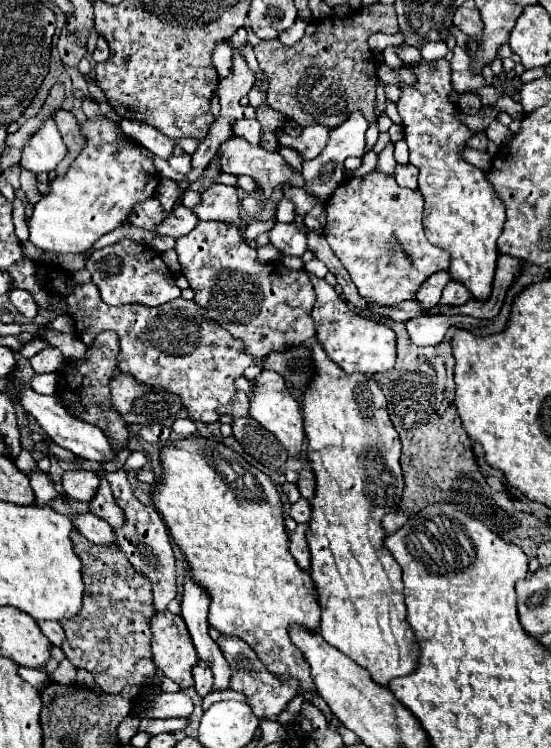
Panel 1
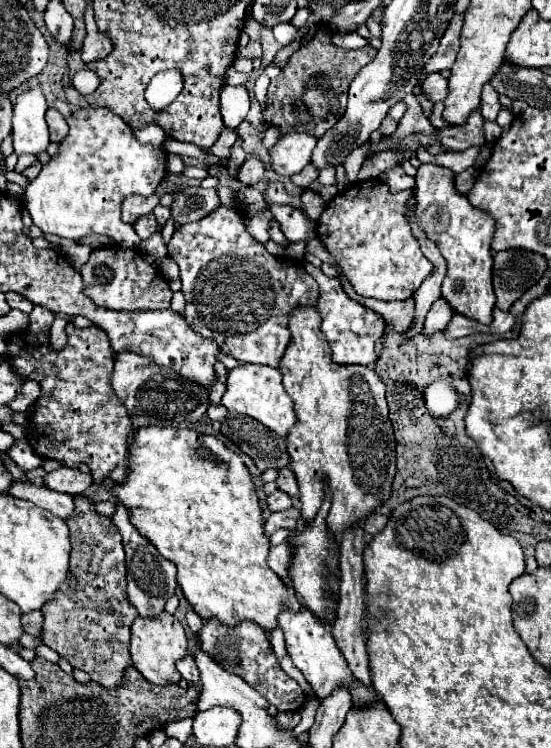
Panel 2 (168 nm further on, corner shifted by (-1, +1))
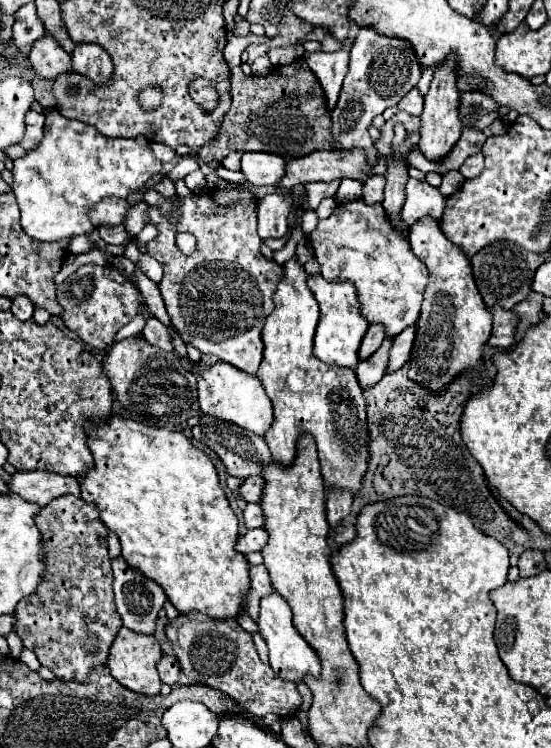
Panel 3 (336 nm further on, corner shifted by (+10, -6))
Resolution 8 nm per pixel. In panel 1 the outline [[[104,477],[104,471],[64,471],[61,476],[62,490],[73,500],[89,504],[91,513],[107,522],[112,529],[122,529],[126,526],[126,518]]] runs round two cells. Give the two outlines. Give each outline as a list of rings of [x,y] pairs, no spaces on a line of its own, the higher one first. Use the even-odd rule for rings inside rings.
[[[87,470],[64,471],[61,476],[62,490],[68,497],[89,504],[100,488],[98,473]]]
[[[99,471],[98,476],[100,476],[100,488],[89,503],[89,509],[97,518],[107,522],[112,529],[122,529],[126,526],[123,510],[118,506],[109,483],[104,480],[104,471]]]

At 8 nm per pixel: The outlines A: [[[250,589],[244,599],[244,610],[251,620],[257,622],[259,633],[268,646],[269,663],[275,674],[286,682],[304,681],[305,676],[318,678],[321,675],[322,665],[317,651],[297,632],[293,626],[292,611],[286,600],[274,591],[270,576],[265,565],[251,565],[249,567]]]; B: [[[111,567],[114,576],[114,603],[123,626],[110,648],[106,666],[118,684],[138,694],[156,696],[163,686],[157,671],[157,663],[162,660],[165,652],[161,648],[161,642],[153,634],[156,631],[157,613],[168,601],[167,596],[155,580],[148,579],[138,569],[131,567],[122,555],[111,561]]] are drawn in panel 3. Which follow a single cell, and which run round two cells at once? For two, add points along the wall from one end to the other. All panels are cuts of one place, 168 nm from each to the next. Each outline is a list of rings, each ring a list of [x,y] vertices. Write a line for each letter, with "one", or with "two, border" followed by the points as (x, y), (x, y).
A: two, border (273, 591), (259, 601), (257, 622)
B: two, border (123, 625), (131, 630), (152, 635)

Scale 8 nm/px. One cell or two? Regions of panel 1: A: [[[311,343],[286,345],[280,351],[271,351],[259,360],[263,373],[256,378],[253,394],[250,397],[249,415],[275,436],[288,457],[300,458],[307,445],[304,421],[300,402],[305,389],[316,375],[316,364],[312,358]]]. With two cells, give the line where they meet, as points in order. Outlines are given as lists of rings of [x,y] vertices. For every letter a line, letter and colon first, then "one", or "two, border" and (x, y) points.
A: two, border (263, 371), (265, 369), (274, 370), (287, 386), (287, 391), (299, 403)

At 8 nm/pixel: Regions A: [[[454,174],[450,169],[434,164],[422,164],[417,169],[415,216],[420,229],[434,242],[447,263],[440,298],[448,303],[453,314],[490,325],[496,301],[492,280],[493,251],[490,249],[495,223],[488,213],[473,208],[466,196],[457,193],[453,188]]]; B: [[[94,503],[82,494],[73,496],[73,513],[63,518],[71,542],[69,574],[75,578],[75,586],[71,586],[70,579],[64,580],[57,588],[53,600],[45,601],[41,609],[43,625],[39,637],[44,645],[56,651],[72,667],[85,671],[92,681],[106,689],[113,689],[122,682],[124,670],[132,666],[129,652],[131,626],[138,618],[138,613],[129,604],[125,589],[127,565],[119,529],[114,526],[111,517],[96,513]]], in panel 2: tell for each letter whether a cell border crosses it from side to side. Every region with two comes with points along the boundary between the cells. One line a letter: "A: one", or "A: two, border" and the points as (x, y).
A: one
B: one

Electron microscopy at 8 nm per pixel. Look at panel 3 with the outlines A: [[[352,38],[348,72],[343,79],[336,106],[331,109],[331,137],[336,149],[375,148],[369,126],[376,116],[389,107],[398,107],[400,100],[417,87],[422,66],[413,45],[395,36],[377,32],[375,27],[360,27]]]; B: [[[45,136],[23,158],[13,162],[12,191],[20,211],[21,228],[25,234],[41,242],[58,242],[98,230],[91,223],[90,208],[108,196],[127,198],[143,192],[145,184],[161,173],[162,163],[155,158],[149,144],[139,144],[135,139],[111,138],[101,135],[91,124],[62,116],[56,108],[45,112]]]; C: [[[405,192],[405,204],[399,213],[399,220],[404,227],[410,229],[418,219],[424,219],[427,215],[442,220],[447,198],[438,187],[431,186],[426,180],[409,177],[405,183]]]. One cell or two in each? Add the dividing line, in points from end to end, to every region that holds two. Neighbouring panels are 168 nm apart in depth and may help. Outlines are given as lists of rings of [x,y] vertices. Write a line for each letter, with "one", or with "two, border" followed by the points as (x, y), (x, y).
A: one
B: one
C: one

